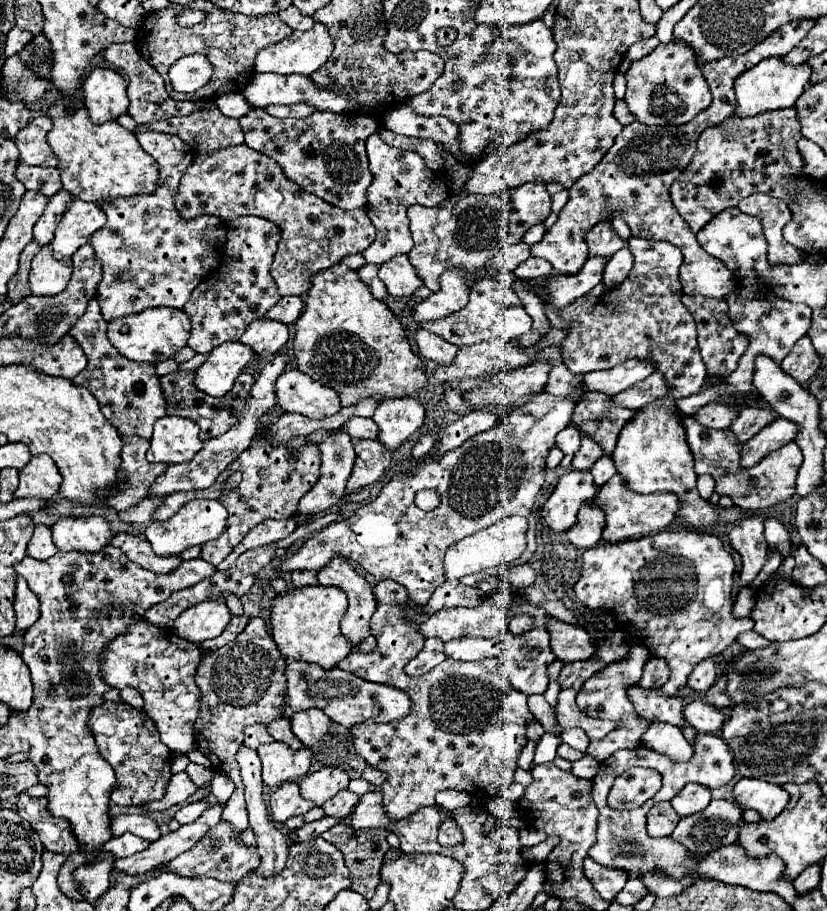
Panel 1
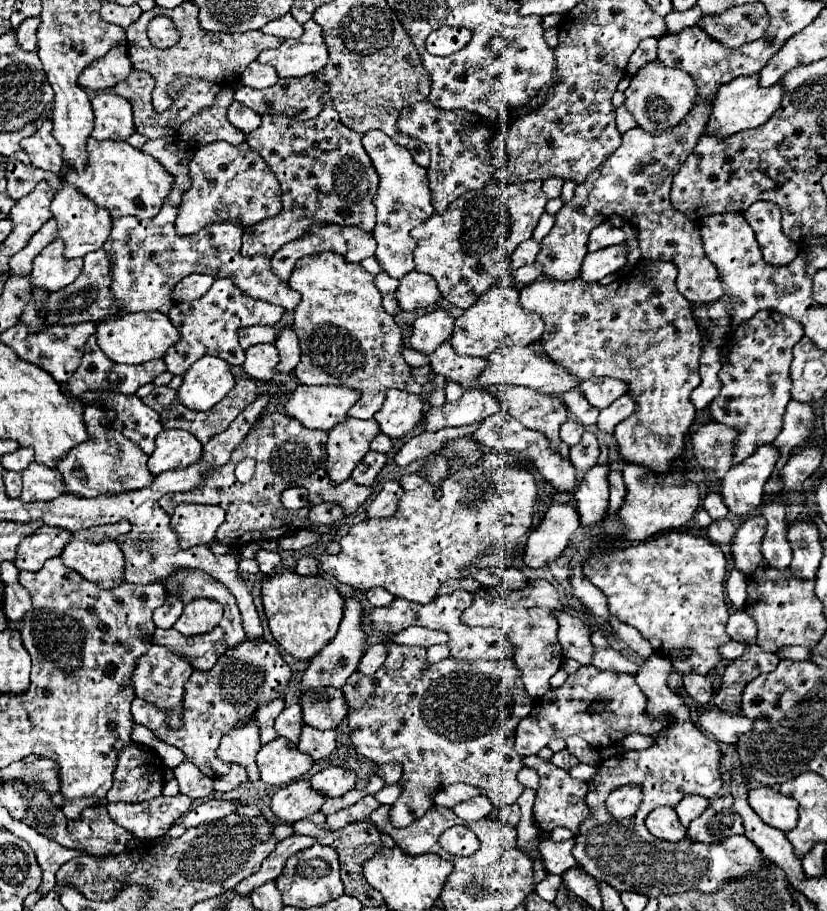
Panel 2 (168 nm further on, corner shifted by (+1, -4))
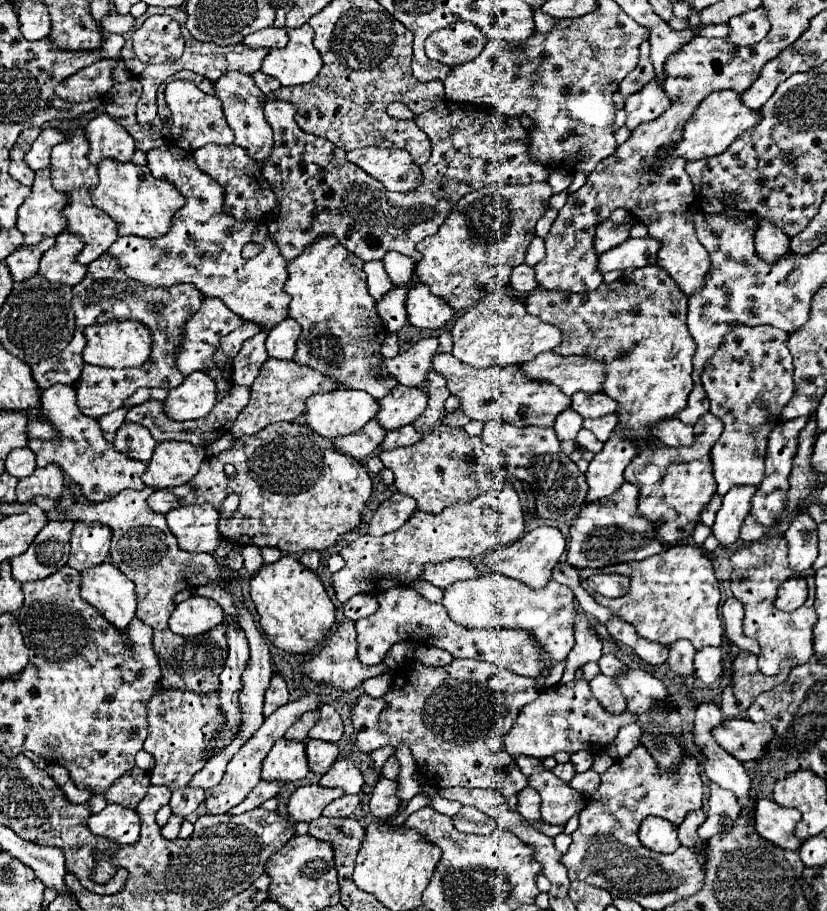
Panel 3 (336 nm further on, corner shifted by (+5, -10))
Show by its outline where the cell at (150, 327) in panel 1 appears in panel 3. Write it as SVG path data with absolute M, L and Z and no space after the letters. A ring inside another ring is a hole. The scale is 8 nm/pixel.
M116 321L116 323L104 323L104 325L90 325L84 329L84 335L88 339L82 357L90 365L104 365L104 367L140 367L152 353L152 333L150 329L140 321Z

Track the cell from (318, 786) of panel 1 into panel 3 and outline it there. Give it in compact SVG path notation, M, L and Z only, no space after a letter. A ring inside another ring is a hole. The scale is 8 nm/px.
M338 759L322 777L320 777L320 785L322 787L340 787L346 795L350 793L358 793L364 785L362 773L360 769L346 761L346 759Z

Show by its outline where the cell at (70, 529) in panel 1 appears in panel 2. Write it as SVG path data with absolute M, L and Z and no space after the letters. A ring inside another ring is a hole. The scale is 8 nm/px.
M72 539L60 557L66 567L80 573L86 581L98 583L102 589L114 589L124 583L124 555L116 541L92 545Z

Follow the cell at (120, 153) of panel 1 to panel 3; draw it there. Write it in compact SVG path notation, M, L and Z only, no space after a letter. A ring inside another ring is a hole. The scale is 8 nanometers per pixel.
M104 159L98 163L98 177L100 183L90 189L92 201L118 223L120 235L160 237L168 231L172 215L184 205L184 197L178 193L178 189L164 179L156 179L146 165Z

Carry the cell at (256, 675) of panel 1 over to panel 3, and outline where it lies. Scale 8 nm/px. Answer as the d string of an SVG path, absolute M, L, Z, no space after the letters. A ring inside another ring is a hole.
M182 689L160 691L160 695L154 693L146 707L146 721L148 737L144 741L144 749L156 759L150 781L152 785L166 785L170 789L188 785L192 775L204 767L206 759L214 755L208 745L226 725L226 717L220 709L220 697L216 691L198 695Z

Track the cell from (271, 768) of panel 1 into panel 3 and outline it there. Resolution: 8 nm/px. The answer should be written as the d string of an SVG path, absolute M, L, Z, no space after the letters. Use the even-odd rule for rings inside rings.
M278 739L262 763L264 781L298 781L310 773L304 743Z

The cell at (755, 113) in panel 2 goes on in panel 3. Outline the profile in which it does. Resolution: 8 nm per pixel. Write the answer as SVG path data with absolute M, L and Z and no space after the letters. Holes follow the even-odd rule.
M736 91L712 93L700 103L700 107L692 115L692 119L686 123L682 141L660 151L660 155L662 157L666 157L666 155L684 157L684 159L692 159L692 161L720 155L722 151L726 151L734 143L734 139L738 139L742 133L756 127L756 123L760 123L760 119L762 119L760 109L748 109L742 103L742 93L736 93Z

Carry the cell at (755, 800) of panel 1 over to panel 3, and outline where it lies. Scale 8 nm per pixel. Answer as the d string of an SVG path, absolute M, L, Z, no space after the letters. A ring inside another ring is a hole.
M758 799L756 801L756 831L760 837L766 841L782 847L782 849L794 849L798 851L800 839L794 837L794 827L800 821L800 811L798 809L788 809L778 805L772 799Z

